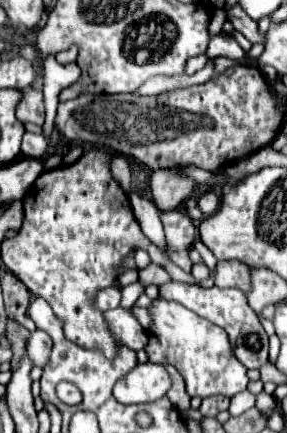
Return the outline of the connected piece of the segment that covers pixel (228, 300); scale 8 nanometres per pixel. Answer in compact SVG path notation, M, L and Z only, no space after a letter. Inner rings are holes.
M167 282L159 286L159 296L171 302L177 302L193 312L197 312L201 318L207 318L209 322L221 326L229 334L229 342L233 348L233 354L245 368L261 368L267 362L267 334L257 318L257 314L249 308L245 302L245 294L239 288L199 288L195 284L185 284L185 282Z

